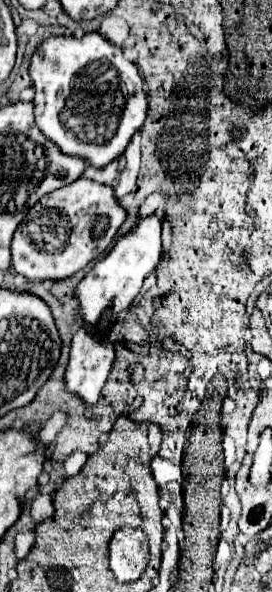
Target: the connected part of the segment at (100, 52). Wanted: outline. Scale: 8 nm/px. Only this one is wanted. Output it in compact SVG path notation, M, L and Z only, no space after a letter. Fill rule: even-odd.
M91 32L81 38L73 36L51 36L47 38L31 58L29 74L35 88L35 122L39 130L59 146L63 154L79 156L95 168L105 168L109 162L117 160L131 136L141 130L147 116L147 94L143 90L143 80L133 62L129 62L119 46L107 42L101 34Z

